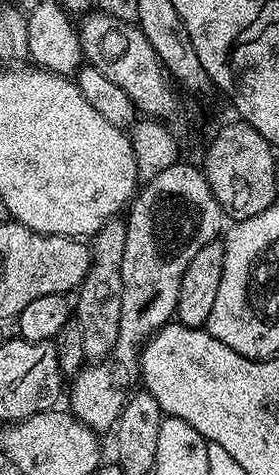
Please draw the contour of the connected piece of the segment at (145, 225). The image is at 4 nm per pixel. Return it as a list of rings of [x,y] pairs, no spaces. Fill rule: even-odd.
[[[185,161],[168,165],[156,177],[145,180],[128,214],[124,219],[124,293],[120,297],[120,333],[116,345],[105,359],[87,362],[73,376],[74,384],[68,387],[69,410],[95,433],[109,432],[118,422],[122,406],[139,382],[140,356],[146,340],[175,318],[184,269],[188,269],[199,249],[219,238],[224,222],[222,206],[208,185],[205,170]]]

